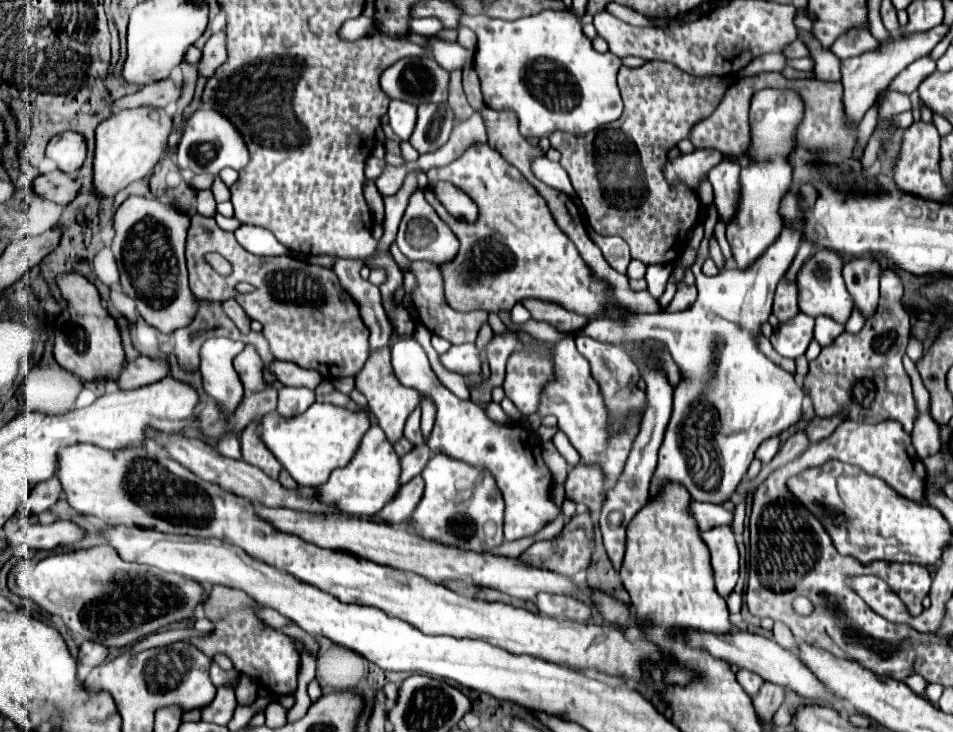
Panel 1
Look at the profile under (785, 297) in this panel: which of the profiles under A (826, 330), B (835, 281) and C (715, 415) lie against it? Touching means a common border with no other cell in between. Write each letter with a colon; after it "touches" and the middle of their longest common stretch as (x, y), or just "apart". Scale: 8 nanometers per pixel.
A: apart
B: touches (797, 296)
C: touches (774, 296)

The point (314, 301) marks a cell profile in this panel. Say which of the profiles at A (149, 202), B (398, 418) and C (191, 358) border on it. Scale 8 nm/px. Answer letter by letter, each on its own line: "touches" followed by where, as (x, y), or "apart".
A: touches (186, 260)
B: touches (362, 366)
C: touches (210, 300)

